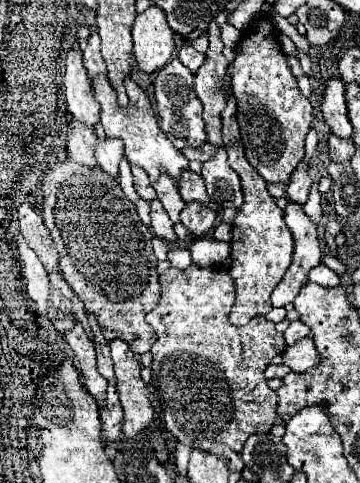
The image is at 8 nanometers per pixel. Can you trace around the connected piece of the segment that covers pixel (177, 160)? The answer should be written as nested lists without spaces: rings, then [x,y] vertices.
[[[107,76],[93,78],[91,80],[91,88],[93,88],[93,94],[95,94],[97,102],[101,104],[101,124],[105,128],[105,134],[107,134],[107,138],[121,138],[123,140],[123,144],[125,144],[125,158],[131,164],[141,166],[147,172],[151,182],[155,182],[159,178],[161,170],[169,172],[173,180],[179,180],[181,172],[189,168],[189,160],[185,156],[181,156],[181,152],[159,130],[157,116],[153,112],[153,106],[149,102],[147,94],[131,78],[125,78],[125,88],[127,88],[129,104],[123,108],[123,106],[119,106],[117,94],[115,94],[113,86],[109,84]]]

